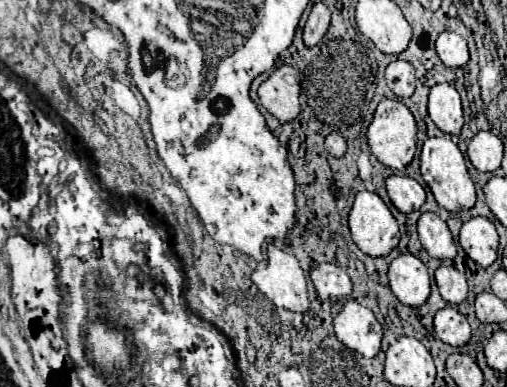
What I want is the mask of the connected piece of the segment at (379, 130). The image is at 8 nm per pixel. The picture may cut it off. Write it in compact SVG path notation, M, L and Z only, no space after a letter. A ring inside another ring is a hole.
M381 100L375 110L375 118L367 130L367 144L381 164L399 172L405 170L417 150L417 126L411 110L399 100Z

